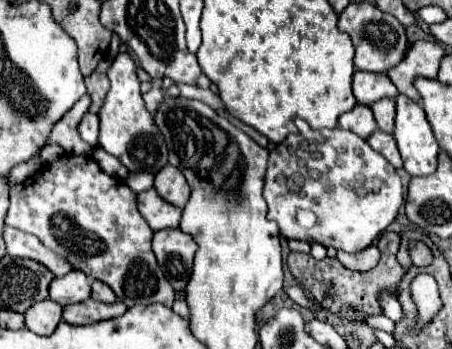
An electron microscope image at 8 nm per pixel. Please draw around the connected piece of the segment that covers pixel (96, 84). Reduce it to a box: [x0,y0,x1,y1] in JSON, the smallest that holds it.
[86,61,110,113]

